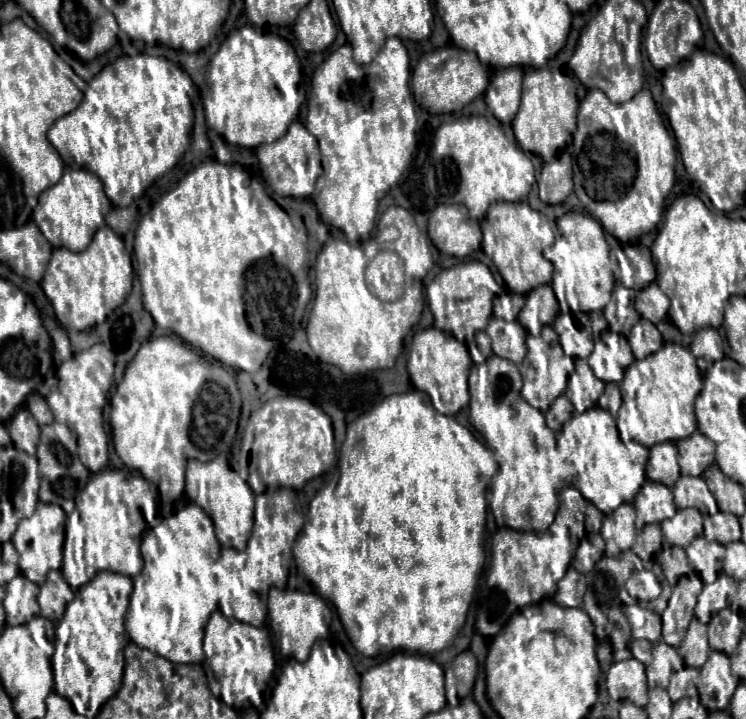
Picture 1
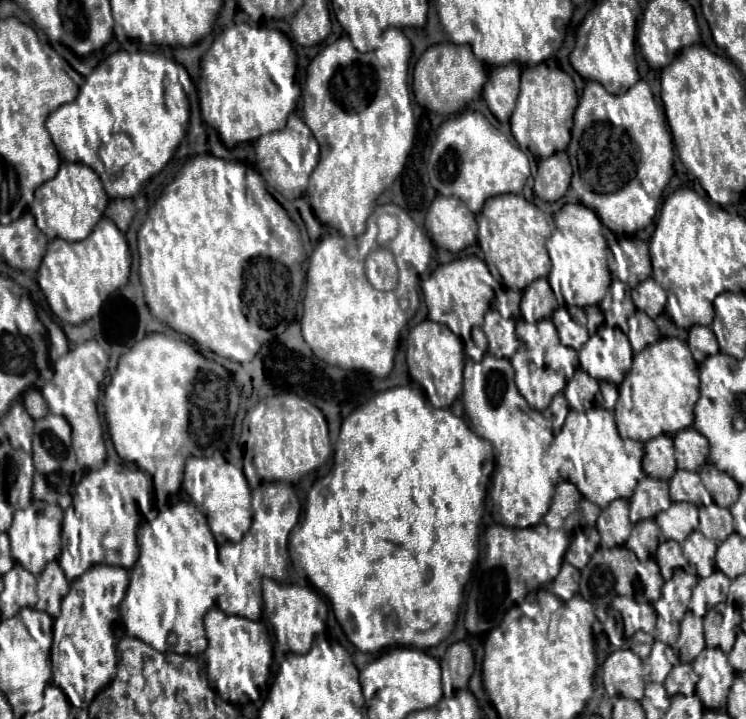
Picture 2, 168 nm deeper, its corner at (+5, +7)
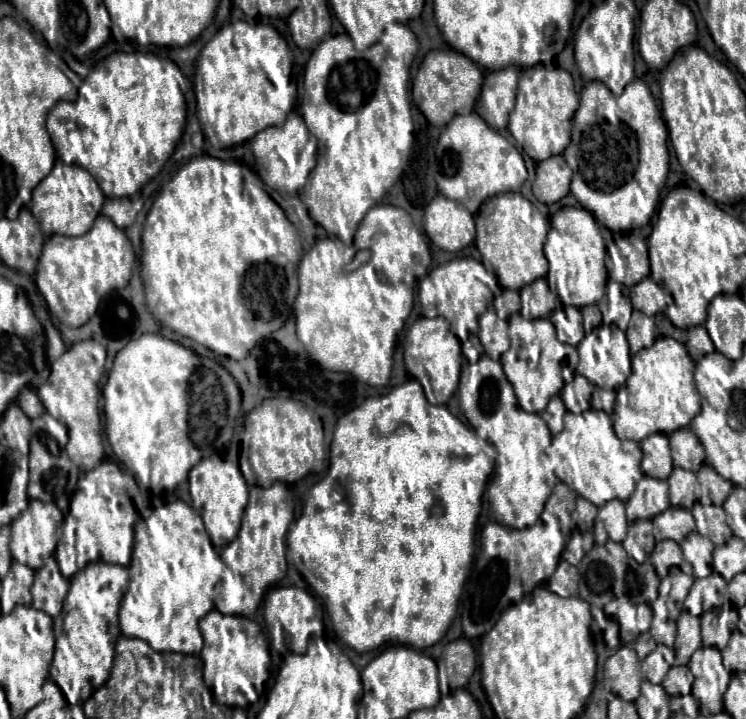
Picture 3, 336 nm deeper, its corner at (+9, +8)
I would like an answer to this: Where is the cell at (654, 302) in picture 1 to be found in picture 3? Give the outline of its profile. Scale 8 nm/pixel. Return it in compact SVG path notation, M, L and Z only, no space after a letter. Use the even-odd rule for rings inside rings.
M645 278L631 288L631 302L635 310L641 310L647 316L655 316L665 310L667 296L651 278Z

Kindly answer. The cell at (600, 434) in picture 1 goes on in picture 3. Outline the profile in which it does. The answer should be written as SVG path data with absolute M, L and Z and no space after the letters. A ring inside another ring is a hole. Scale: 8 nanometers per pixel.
M585 410L583 414L567 412L565 428L553 438L551 446L563 460L563 482L595 506L603 506L613 498L625 502L633 494L635 484L643 478L641 456L629 456L623 452L621 440L613 430L613 420L603 410Z

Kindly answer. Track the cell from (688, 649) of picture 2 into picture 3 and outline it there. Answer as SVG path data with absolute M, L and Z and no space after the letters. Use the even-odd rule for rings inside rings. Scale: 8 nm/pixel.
M687 610L681 612L677 620L677 640L675 640L675 666L687 664L691 654L701 646L699 618L691 616Z

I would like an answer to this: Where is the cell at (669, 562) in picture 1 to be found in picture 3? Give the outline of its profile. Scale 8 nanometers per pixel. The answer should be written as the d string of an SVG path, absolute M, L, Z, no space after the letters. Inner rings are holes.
M661 540L657 542L649 560L655 566L659 578L665 578L669 574L669 568L679 566L683 562L683 554L681 554L679 544L675 544L673 540Z

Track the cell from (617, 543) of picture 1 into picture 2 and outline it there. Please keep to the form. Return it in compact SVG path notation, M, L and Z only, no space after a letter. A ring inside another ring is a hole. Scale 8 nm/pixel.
M617 499L607 509L603 509L597 519L597 529L601 535L601 547L623 545L631 533L629 501Z

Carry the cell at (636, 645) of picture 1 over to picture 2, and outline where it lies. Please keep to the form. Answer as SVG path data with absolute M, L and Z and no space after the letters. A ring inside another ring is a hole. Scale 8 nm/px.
M639 631L639 633L635 633L631 639L629 639L629 649L633 651L633 653L637 653L641 659L645 659L647 655L649 655L649 651L651 651L651 647L653 647L653 635L651 633L643 633L643 631Z

